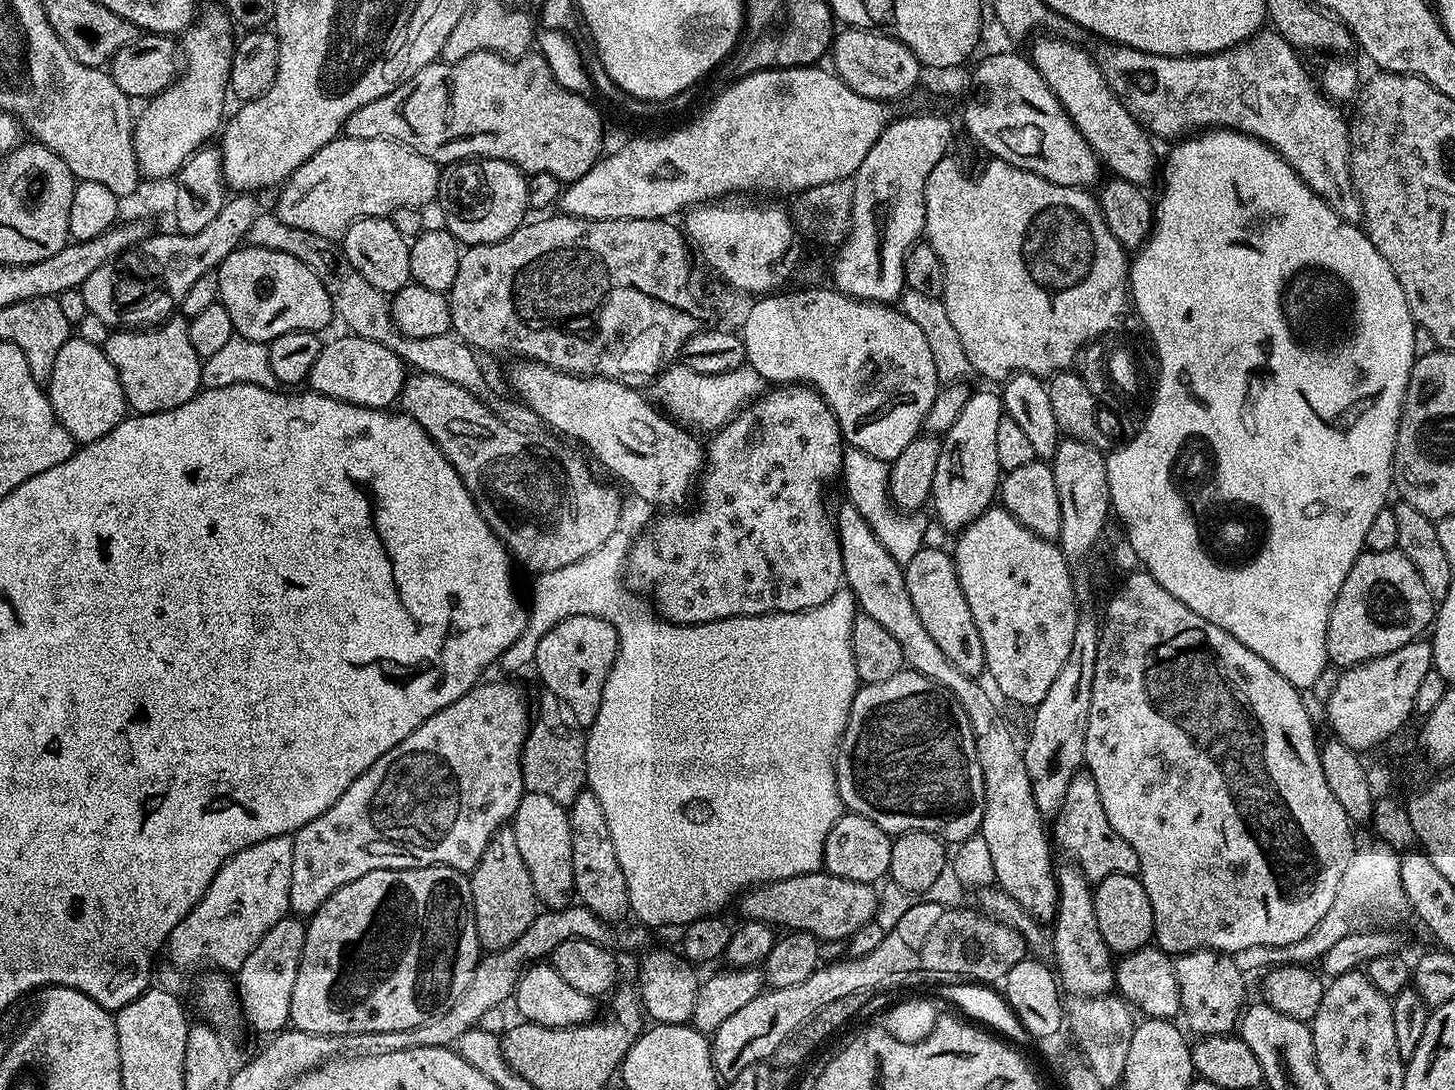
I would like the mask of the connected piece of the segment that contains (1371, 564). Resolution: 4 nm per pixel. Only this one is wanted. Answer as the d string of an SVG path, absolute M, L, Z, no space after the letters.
M1396 548L1385 552L1365 550L1350 566L1350 574L1346 574L1346 582L1334 598L1326 634L1328 659L1343 670L1374 656L1385 656L1423 637L1433 620L1434 601L1426 582L1414 570L1414 562Z

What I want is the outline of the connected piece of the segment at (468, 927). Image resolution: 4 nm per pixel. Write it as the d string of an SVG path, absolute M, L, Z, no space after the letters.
M437 866L434 868L379 868L370 874L362 874L362 878L354 878L346 886L334 890L326 902L322 902L319 910L312 913L306 924L306 942L304 953L298 966L298 978L294 978L294 994L290 998L291 1027L323 1036L341 1036L355 1032L377 1032L378 1030L410 1030L414 1026L422 1026L427 1020L450 1010L458 998L470 986L470 978L474 978L474 970L482 955L482 945L476 929L476 915L472 905L472 881L463 872L455 868Z

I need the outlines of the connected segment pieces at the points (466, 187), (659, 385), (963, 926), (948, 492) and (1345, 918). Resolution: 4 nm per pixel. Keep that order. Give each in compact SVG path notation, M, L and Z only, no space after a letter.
M466 160L459 164L447 165L440 174L440 191L438 193L438 205L444 215L443 227L461 245L493 244L502 242L514 234L520 225L525 223L526 214L529 215L528 206L528 176L521 172L518 166L514 166L505 160Z
M683 362L673 363L665 368L655 377L654 383L656 385L650 391L651 399L675 423L697 433L708 432L707 434L719 432L740 413L741 408L748 407L766 388L766 381L760 377L758 370L747 366L722 374L698 374Z
M952 906L947 910L941 911L944 912L936 921L932 924L932 929L928 932L928 937L920 944L920 964L928 972L949 972L949 977L952 978L967 978L972 982L1000 982L1003 981L1004 975L1009 972L1010 969L1014 967L1019 960L1025 959L1026 956L1026 945L1023 937L1019 935L1010 925L1004 924L1002 921L992 919L991 916L985 915L984 912L980 910L974 910L971 912L970 909L964 908L965 906Z
M973 391L968 397L958 422L943 433L940 441L938 470L934 470L934 486L930 508L936 511L944 528L959 530L974 522L986 509L993 507L998 496L1002 469L998 462L998 422L1005 415L1001 397L992 392Z
M1369 838L1365 844L1357 843L1354 854L1350 858L1350 866L1346 866L1346 871L1338 882L1338 894L1334 894L1334 902L1330 910L1326 910L1326 918L1318 922L1315 932L1285 948L1250 946L1246 950L1235 953L1234 966L1238 966L1238 970L1246 974L1251 973L1251 968L1267 969L1269 966L1286 964L1308 966L1319 961L1320 957L1326 954L1326 950L1330 950L1330 946L1335 946L1340 939L1346 938L1346 934L1359 925L1356 923L1363 916L1372 916L1375 912L1407 913L1409 907L1406 890L1402 890L1400 857L1401 853L1395 852L1390 846L1375 838Z

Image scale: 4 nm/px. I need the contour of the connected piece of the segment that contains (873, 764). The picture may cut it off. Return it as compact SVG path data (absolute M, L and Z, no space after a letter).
M901 670L886 682L857 687L836 753L836 785L840 803L847 811L870 818L889 834L925 832L959 846L980 831L984 783L970 718L945 688L911 670Z

